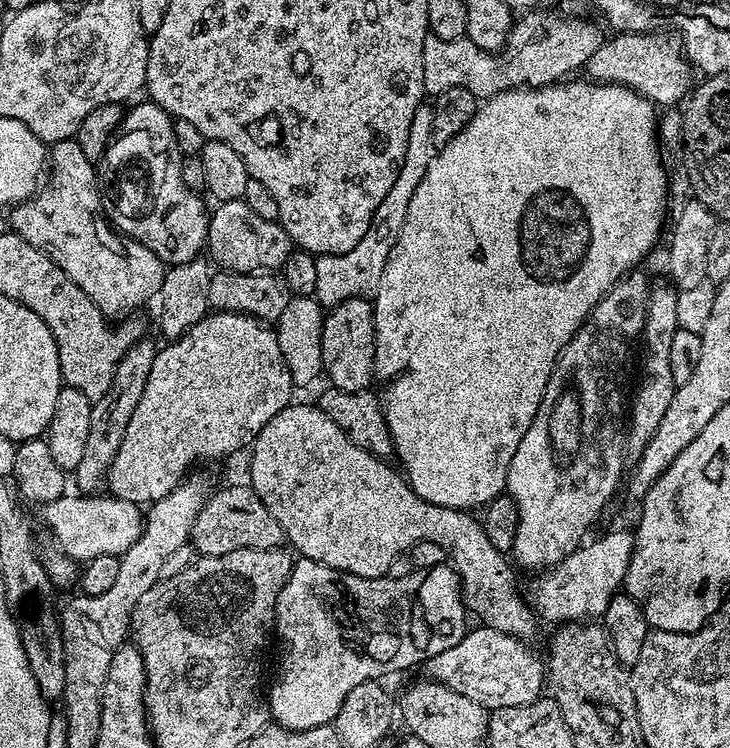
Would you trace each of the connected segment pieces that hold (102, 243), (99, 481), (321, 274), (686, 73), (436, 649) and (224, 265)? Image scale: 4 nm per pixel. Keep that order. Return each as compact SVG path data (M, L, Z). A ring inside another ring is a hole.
M75 138L63 140L50 148L50 176L52 172L52 192L39 194L21 200L11 209L10 228L30 246L42 250L57 266L72 279L79 288L98 306L105 318L124 318L135 313L148 299L155 297L164 281L166 265L146 246L130 239L123 232L117 232L108 222L100 206L100 193L96 187L96 168L88 160Z
M151 338L139 340L134 346L122 354L122 362L114 366L114 378L110 378L110 390L102 394L93 403L90 410L90 431L86 438L86 447L74 473L74 479L81 493L96 494L105 487L108 467L114 462L114 454L118 454L118 446L122 438L126 438L126 426L130 426L130 417L142 399L142 390L146 390L146 378L150 378L150 366L154 366L154 358L158 344Z
M421 106L414 110L414 122L410 122L410 142L406 142L406 158L398 170L398 178L394 178L394 186L390 186L390 194L382 198L382 206L374 210L370 230L354 246L354 250L346 250L346 254L330 254L316 257L318 266L318 286L315 299L325 309L340 304L355 296L371 297L380 284L382 270L386 266L386 258L390 258L390 250L402 230L402 222L406 222L406 209L410 207L410 198L414 198L414 190L418 190L418 182L422 182L422 174L430 166L434 155L432 131L434 130L434 114L431 107Z
M618 32L609 35L588 59L587 75L601 84L625 84L656 106L679 105L694 87L694 69L684 54L681 41L676 38L667 40L664 36L667 35L651 32Z
M300 558L293 563L290 574L278 594L278 602L276 603L274 632L277 637L280 635L280 640L284 643L284 653L280 656L281 664L280 669L276 672L276 681L273 682L272 689L267 689L266 692L268 711L271 719L277 725L290 728L295 732L310 730L323 724L331 725L336 719L338 710L342 710L342 702L346 702L346 694L350 694L350 690L354 690L354 686L362 686L362 682L370 682L371 680L383 681L384 676L392 676L395 672L404 672L407 668L414 667L415 664L423 665L434 654L442 654L442 650L462 642L466 631L466 625L464 625L466 609L460 590L460 578L457 576L455 568L447 563L442 563L433 568L408 570L405 576L396 575L389 574L378 578L362 578L337 568L331 568L325 564L319 564L313 560Z
M225 200L217 203L208 217L207 255L217 269L225 272L271 273L283 269L294 245L279 222L254 214L242 200ZM212 255L212 256L211 256ZM216 263L216 264L215 264Z

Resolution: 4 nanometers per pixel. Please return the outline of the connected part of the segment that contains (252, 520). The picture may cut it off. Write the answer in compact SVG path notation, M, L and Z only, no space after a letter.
M247 483L228 484L211 493L192 527L190 543L200 556L221 556L234 550L279 548L286 537L278 518L266 510L262 498Z

